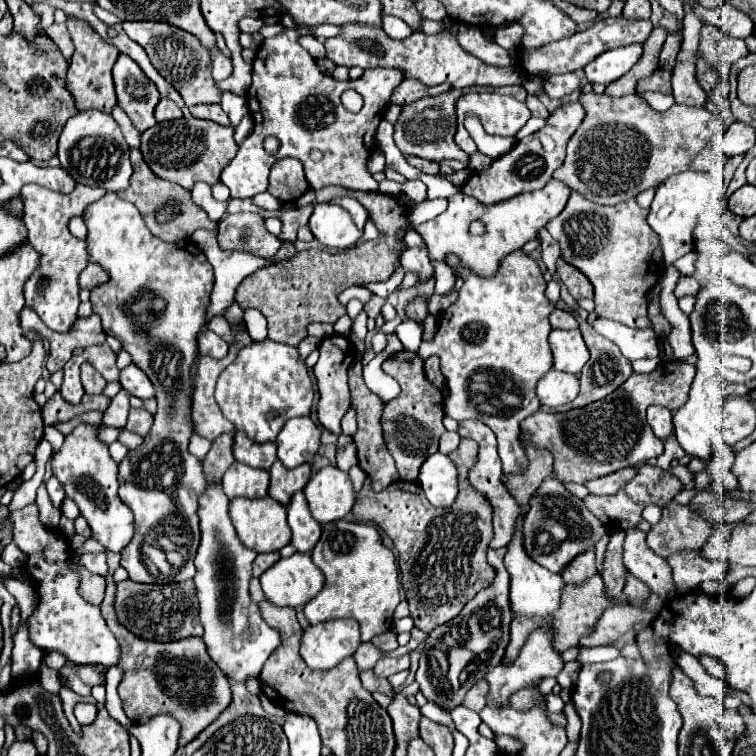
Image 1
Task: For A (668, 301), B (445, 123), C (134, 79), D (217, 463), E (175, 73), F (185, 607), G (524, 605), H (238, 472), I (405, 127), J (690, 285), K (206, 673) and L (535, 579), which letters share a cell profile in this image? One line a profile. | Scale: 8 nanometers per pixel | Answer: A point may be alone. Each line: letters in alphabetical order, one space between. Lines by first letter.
A
B I
C
D
E
F
G L
H
J
K

